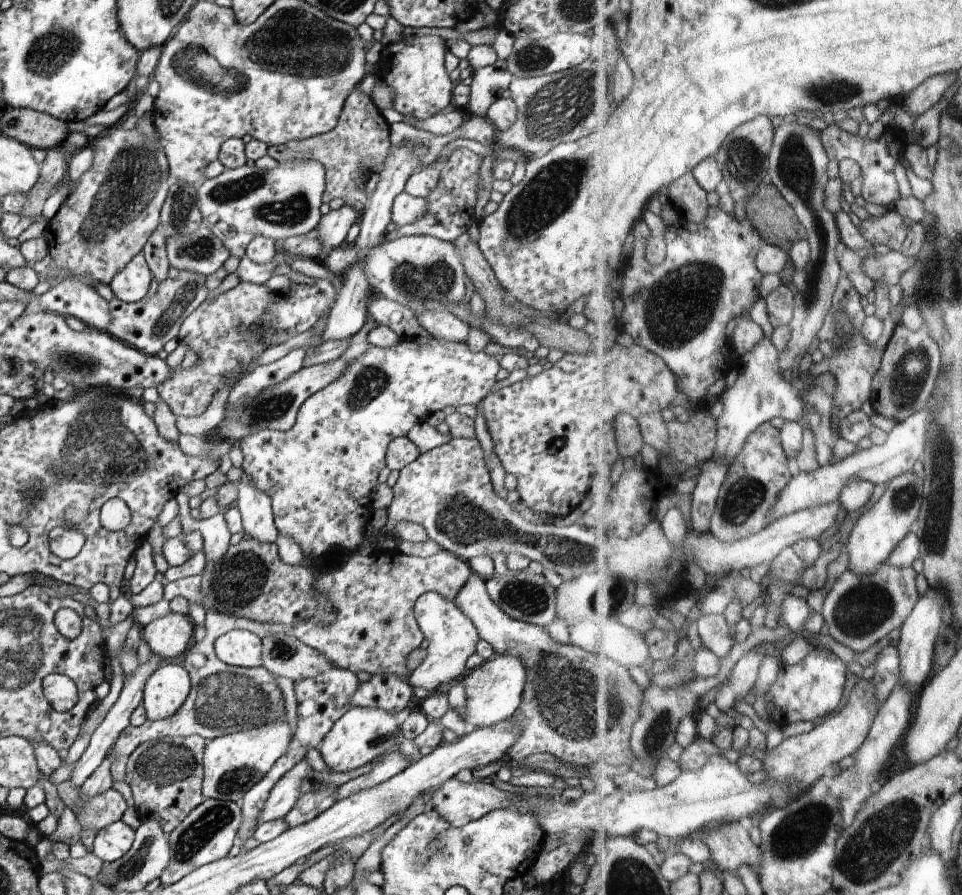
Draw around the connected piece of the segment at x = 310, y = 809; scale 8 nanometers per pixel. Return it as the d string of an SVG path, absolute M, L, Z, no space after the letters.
M320 786L302 794L293 810L284 816L288 829L310 822L329 810L336 802L338 788L340 786Z

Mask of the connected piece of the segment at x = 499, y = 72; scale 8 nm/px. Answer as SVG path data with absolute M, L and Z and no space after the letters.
M497 59L491 66L474 70L467 113L484 117L492 102L501 98L504 90L509 88L512 78L504 60Z

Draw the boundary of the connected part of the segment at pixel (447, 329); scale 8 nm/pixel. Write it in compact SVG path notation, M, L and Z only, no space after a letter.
M424 310L420 314L415 314L415 317L420 326L436 339L468 341L471 326L446 310Z

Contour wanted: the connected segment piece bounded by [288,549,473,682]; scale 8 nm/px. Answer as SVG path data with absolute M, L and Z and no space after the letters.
M375 549L368 556L355 554L346 566L326 576L323 575L316 582L316 590L330 597L334 603L337 611L336 620L330 626L318 626L314 620L304 620L294 624L288 632L296 636L305 646L314 648L316 652L326 656L326 660L330 660L330 664L334 664L335 668L350 670L354 674L364 671L371 675L384 668L407 682L411 672L406 666L406 658L410 652L419 649L425 639L415 620L415 605L418 598L435 591L446 599L454 599L472 574L468 561L458 558L452 552L441 551L428 558L401 554L398 550Z

